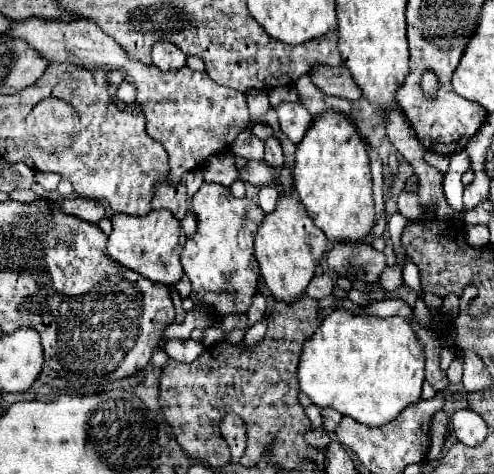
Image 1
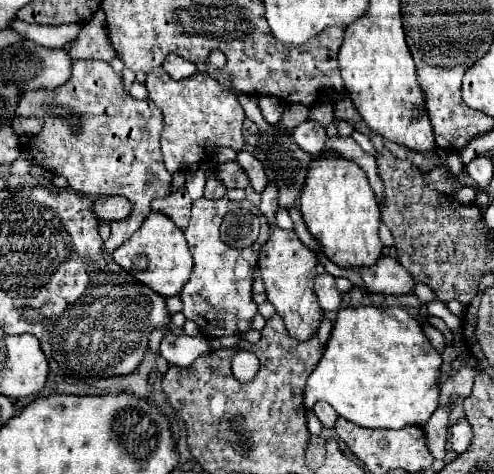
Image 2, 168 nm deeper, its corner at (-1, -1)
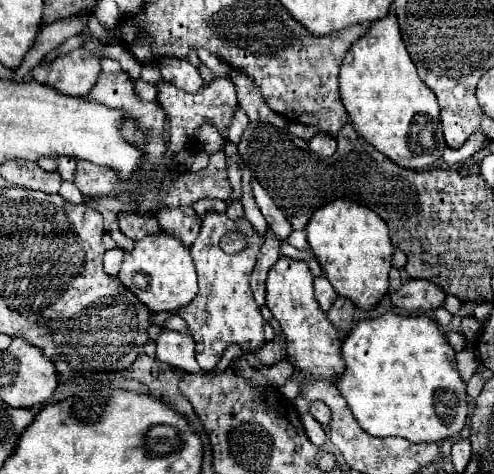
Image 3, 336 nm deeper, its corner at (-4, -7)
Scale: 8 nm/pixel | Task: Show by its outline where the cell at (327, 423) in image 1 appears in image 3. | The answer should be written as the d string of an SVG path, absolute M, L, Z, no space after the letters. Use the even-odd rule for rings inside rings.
M313 402L313 404L309 406L309 412L311 412L311 416L313 416L319 424L323 424L323 426L327 426L327 424L331 422L331 410L329 410L327 404L323 404L323 402Z

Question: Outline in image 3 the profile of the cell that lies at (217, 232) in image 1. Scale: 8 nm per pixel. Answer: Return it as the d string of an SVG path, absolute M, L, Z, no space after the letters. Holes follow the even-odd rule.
M209 212L203 218L201 232L191 246L191 256L195 260L197 276L199 276L199 292L187 306L179 308L177 312L189 324L191 338L195 340L197 362L203 370L213 370L223 350L229 344L239 344L243 352L249 352L253 348L259 348L259 344L265 342L263 338L265 320L249 288L249 276L255 266L261 244L263 244L261 234L255 234L255 228L247 218L231 220L227 218L227 214L221 212ZM229 230L241 230L247 234L249 246L243 252L229 256L219 248L219 238Z

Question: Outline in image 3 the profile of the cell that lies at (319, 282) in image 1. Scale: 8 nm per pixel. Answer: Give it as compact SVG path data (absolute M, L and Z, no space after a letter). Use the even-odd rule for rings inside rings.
M325 276L315 278L315 298L317 298L317 302L319 302L319 306L321 306L323 312L329 312L331 304L333 304L335 298L337 298L335 288L331 286L331 282L329 282Z

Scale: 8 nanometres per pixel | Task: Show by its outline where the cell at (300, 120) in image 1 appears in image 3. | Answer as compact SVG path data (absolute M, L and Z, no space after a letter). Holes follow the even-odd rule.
M319 134L319 136L315 136L315 138L309 140L309 146L311 146L311 150L313 150L315 154L319 154L319 156L331 156L331 154L335 152L335 148L337 148L337 142L335 142L333 136Z

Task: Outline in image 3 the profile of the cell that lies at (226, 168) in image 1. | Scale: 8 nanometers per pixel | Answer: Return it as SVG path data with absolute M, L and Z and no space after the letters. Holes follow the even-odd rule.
M203 198L203 200L195 202L195 204L193 204L193 208L195 208L195 212L197 212L199 216L205 216L207 212L225 212L227 204L225 204L223 200L215 200L215 198Z

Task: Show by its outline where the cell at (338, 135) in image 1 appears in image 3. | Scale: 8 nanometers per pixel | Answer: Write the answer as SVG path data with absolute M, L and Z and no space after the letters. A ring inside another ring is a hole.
M337 198L313 212L305 232L313 254L339 296L347 296L355 306L369 310L387 294L393 244L379 214L353 200Z

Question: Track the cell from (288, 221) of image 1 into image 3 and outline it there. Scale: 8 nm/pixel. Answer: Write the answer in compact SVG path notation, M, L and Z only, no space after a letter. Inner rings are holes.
M281 256L277 260L267 276L267 306L287 338L287 354L291 356L291 364L295 368L311 372L317 378L325 378L329 382L339 372L343 372L343 360L339 356L341 336L315 300L313 274L307 262L287 256Z

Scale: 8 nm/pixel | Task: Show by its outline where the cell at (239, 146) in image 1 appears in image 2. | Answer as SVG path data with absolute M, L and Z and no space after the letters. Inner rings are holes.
M246 150L238 152L236 162L238 162L238 164L242 166L242 170L248 174L250 186L252 186L258 194L262 194L262 192L264 192L264 188L266 188L266 184L268 184L262 164L260 164L260 162L256 162L256 158L252 158L252 154L250 154L250 152L246 152Z

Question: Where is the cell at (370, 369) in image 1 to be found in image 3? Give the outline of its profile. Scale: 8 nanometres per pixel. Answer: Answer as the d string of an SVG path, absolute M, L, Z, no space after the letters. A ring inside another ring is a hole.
M387 312L379 318L359 320L341 344L345 370L335 376L335 388L345 398L355 420L371 436L401 436L411 442L439 442L465 426L467 394L455 370L455 350L431 316L401 316Z

